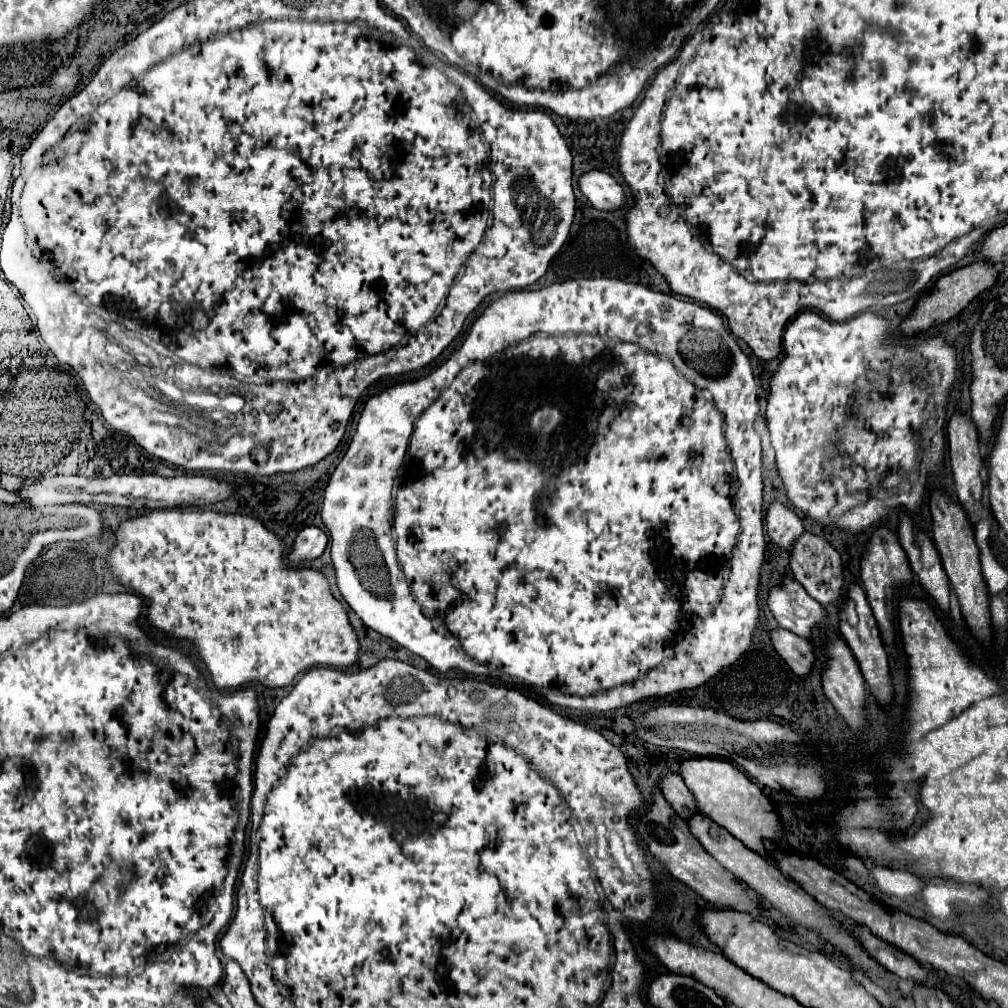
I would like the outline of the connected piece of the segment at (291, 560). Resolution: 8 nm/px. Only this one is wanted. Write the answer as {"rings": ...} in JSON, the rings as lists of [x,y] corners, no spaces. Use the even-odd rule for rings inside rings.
{"rings":[[[308,526],[294,540],[294,546],[288,552],[286,560],[288,560],[288,564],[292,568],[300,568],[300,566],[308,564],[308,560],[318,558],[324,552],[326,544],[328,544],[326,534],[320,528],[316,528],[316,526]]]}

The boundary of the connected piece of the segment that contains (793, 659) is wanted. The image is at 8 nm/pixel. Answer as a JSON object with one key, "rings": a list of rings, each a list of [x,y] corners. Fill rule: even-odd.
{"rings":[[[772,630],[770,638],[774,642],[776,652],[786,660],[792,672],[800,678],[808,678],[816,662],[814,646],[806,638],[790,634],[788,630]]]}

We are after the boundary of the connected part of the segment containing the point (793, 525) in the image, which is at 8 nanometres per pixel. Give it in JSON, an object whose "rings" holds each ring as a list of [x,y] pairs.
{"rings":[[[772,502],[766,514],[766,530],[776,546],[790,552],[794,548],[794,542],[802,536],[804,526],[794,510],[786,508],[780,502]]]}

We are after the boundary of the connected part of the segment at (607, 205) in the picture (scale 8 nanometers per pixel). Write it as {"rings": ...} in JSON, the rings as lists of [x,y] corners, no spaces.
{"rings":[[[590,170],[580,178],[582,194],[592,202],[596,210],[612,212],[626,204],[624,188],[606,172]]]}

